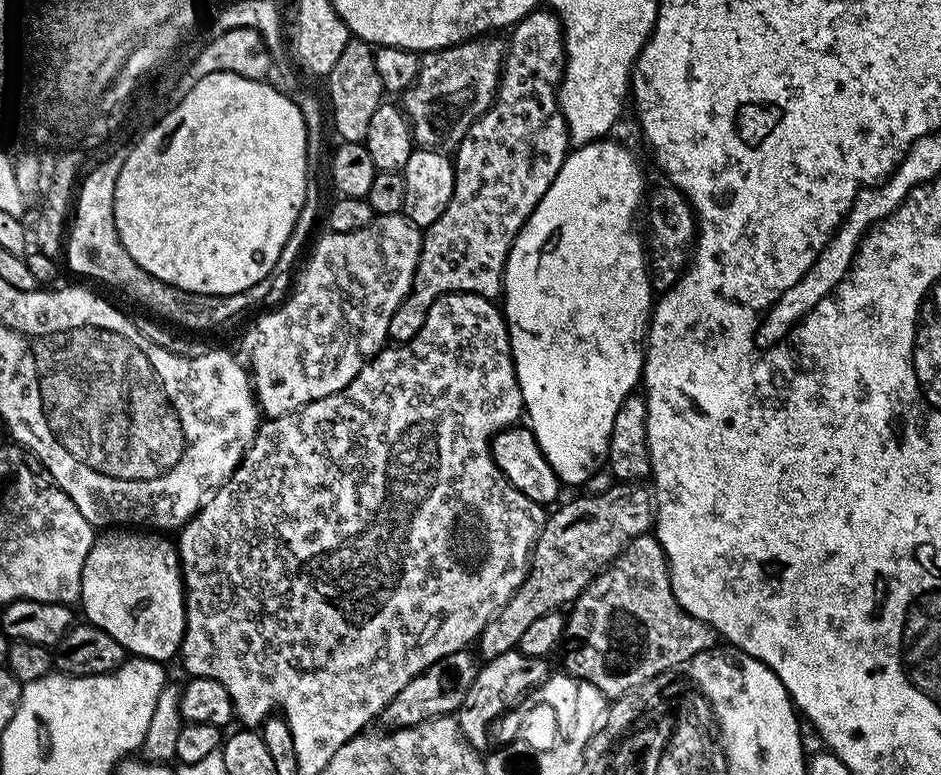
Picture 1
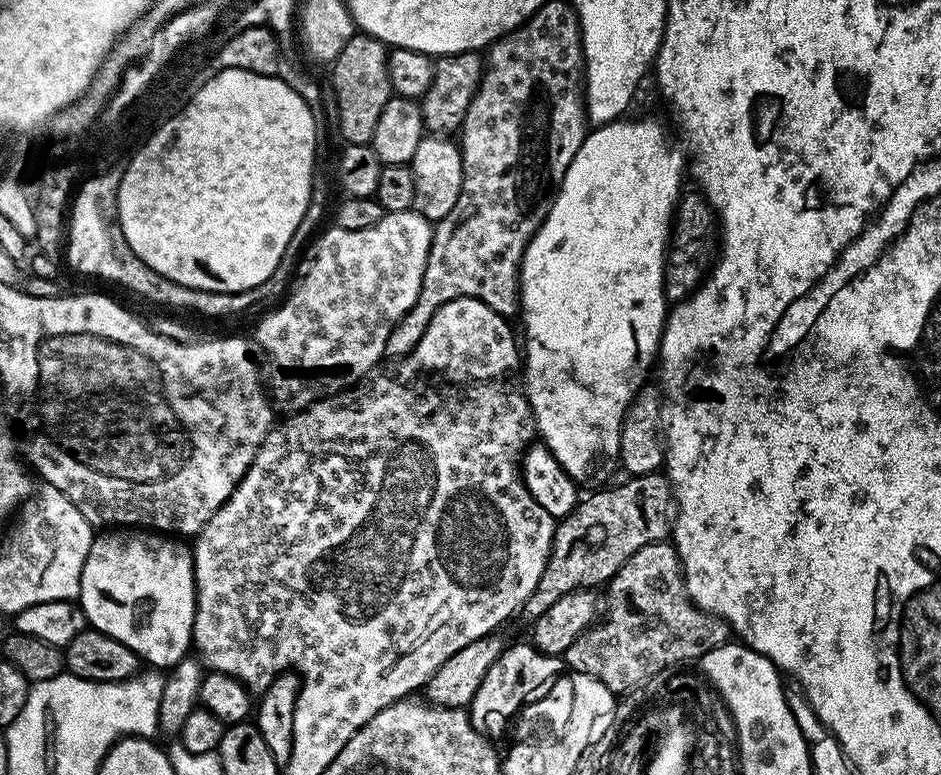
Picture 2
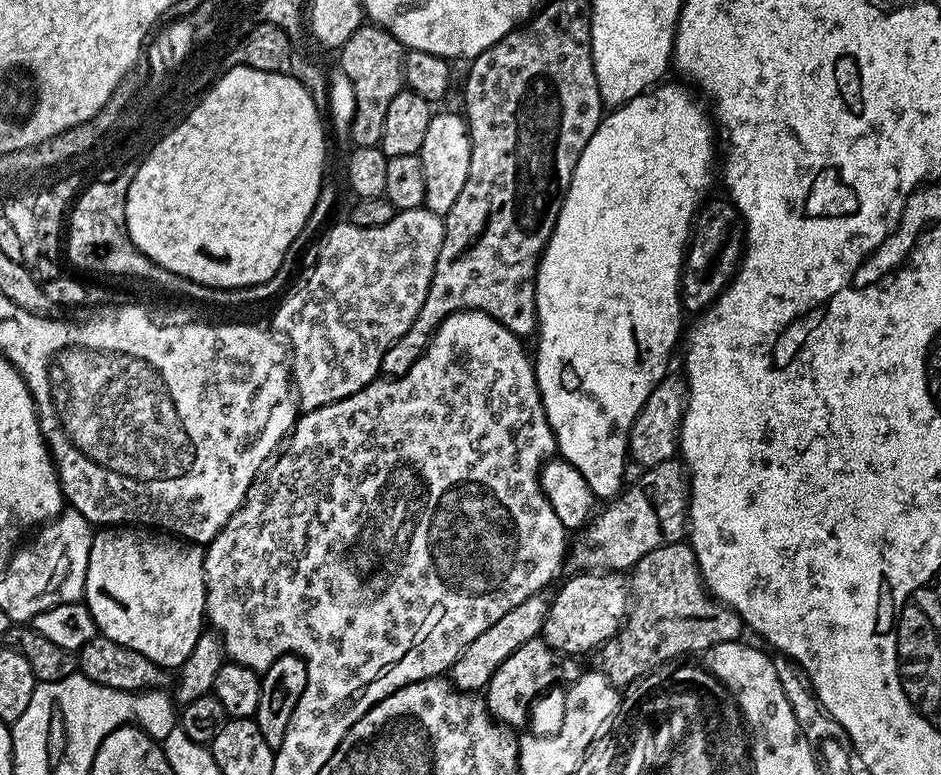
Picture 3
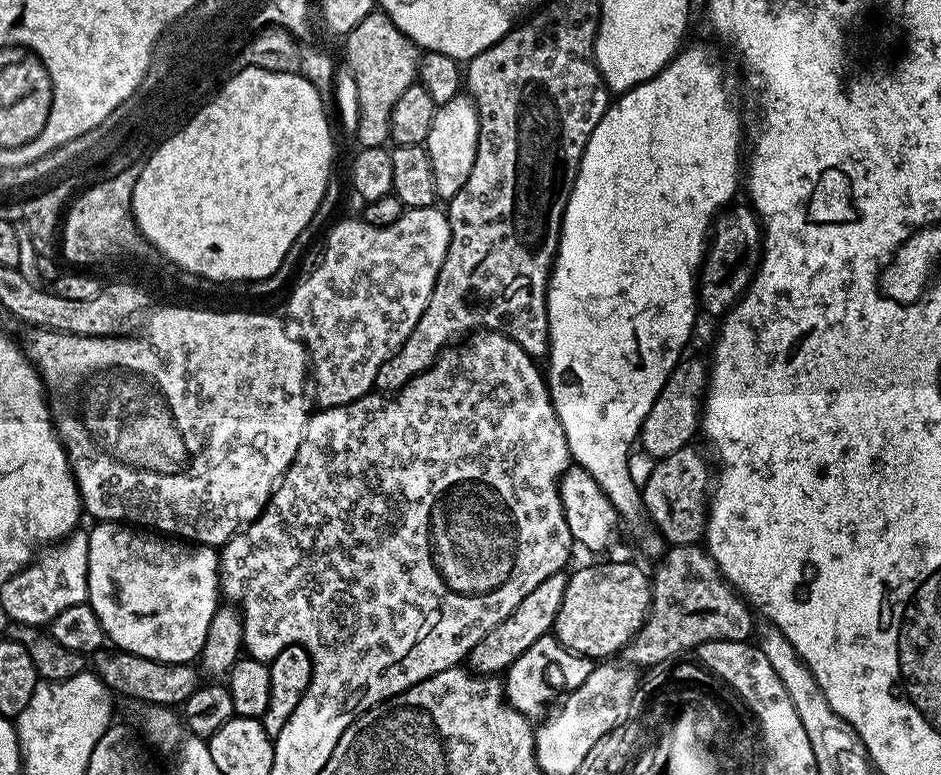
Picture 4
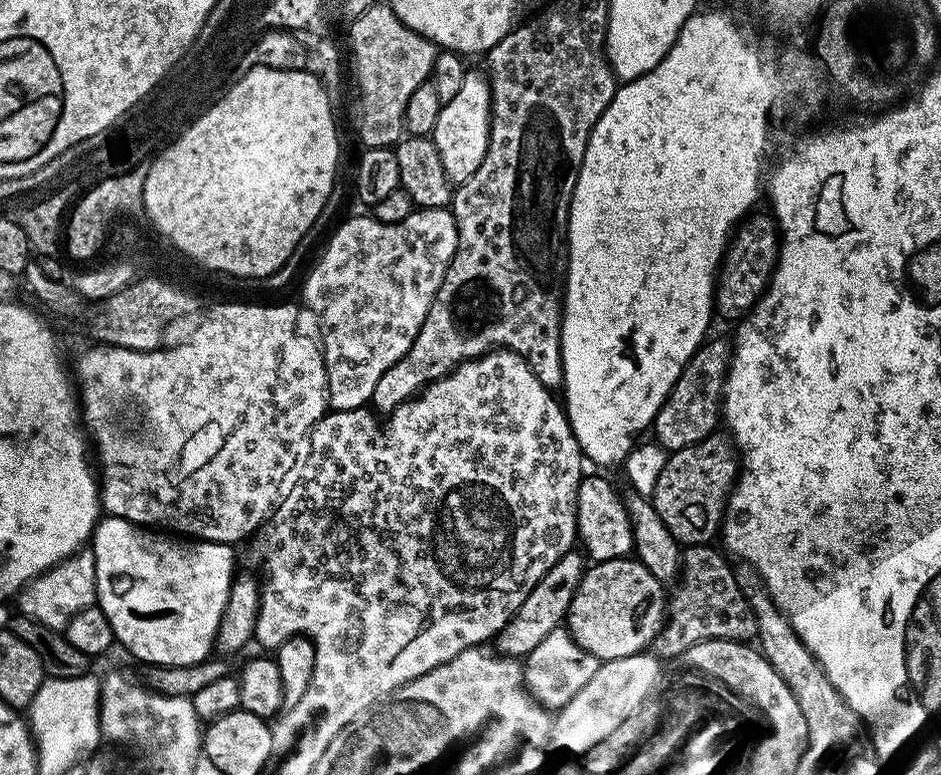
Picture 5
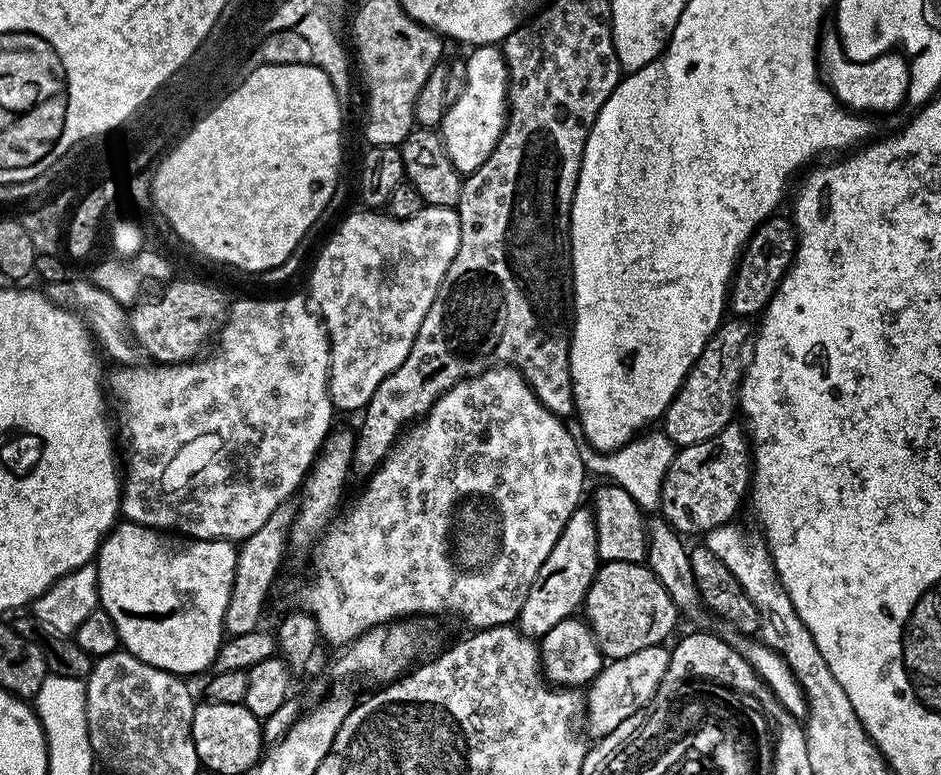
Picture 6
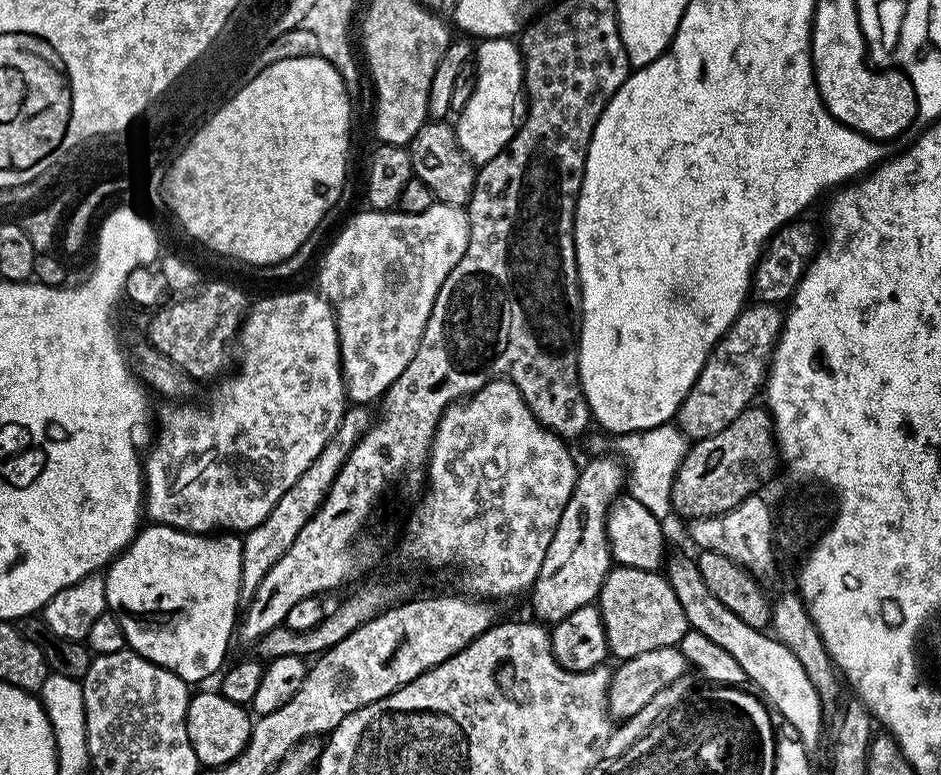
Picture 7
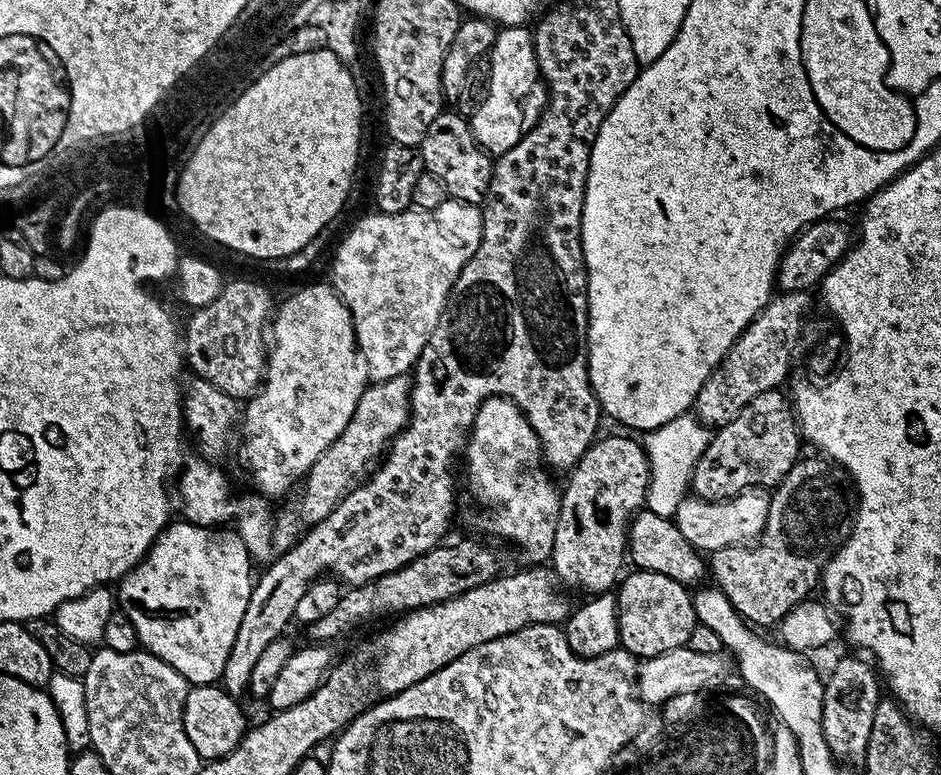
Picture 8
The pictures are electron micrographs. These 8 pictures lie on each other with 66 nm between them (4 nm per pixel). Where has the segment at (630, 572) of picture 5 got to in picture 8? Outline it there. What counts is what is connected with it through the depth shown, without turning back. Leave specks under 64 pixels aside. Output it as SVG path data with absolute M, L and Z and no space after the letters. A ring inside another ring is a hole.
M632 570L632 573L628 577L626 576L619 581L620 592L615 593L616 618L620 631L619 647L624 648L631 656L637 658L661 656L675 648L685 647L692 639L692 631L698 627L696 611L692 605L689 589L685 585L679 584L674 578L666 578L666 574L658 574L657 572Z

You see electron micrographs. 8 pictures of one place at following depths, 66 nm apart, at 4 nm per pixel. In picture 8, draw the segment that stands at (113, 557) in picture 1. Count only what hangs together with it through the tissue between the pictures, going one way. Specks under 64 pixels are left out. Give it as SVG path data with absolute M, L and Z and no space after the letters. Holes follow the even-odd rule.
M169 523L164 531L156 537L156 541L152 543L151 548L149 548L142 559L119 581L118 608L119 611L126 614L126 618L130 618L130 622L136 631L139 647L143 651L150 652L162 662L169 664L175 672L184 676L189 685L216 684L224 675L224 667L226 666L226 658L230 654L230 646L234 646L234 638L238 638L238 626L242 626L242 614L246 614L246 606L250 602L250 594L252 593L252 585L254 583L254 572L252 576L253 561L240 540L240 536L234 530L228 529L227 532L227 527L224 526L203 528L197 524L179 523Z

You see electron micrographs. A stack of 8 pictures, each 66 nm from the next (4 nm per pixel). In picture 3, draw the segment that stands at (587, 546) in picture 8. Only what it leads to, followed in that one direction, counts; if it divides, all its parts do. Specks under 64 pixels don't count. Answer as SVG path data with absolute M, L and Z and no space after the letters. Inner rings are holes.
M544 594L526 598L526 602L502 614L502 618L494 622L494 626L482 630L482 634L478 634L478 638L474 638L474 642L470 642L470 646L466 646L466 650L462 650L460 657L452 663L450 669L452 687L460 692L483 693L488 687L494 670L498 670L498 666L502 666L502 662L506 662L506 658L510 658L514 650L518 650L518 646L526 646L526 642L537 639L543 633L549 603L549 597Z

